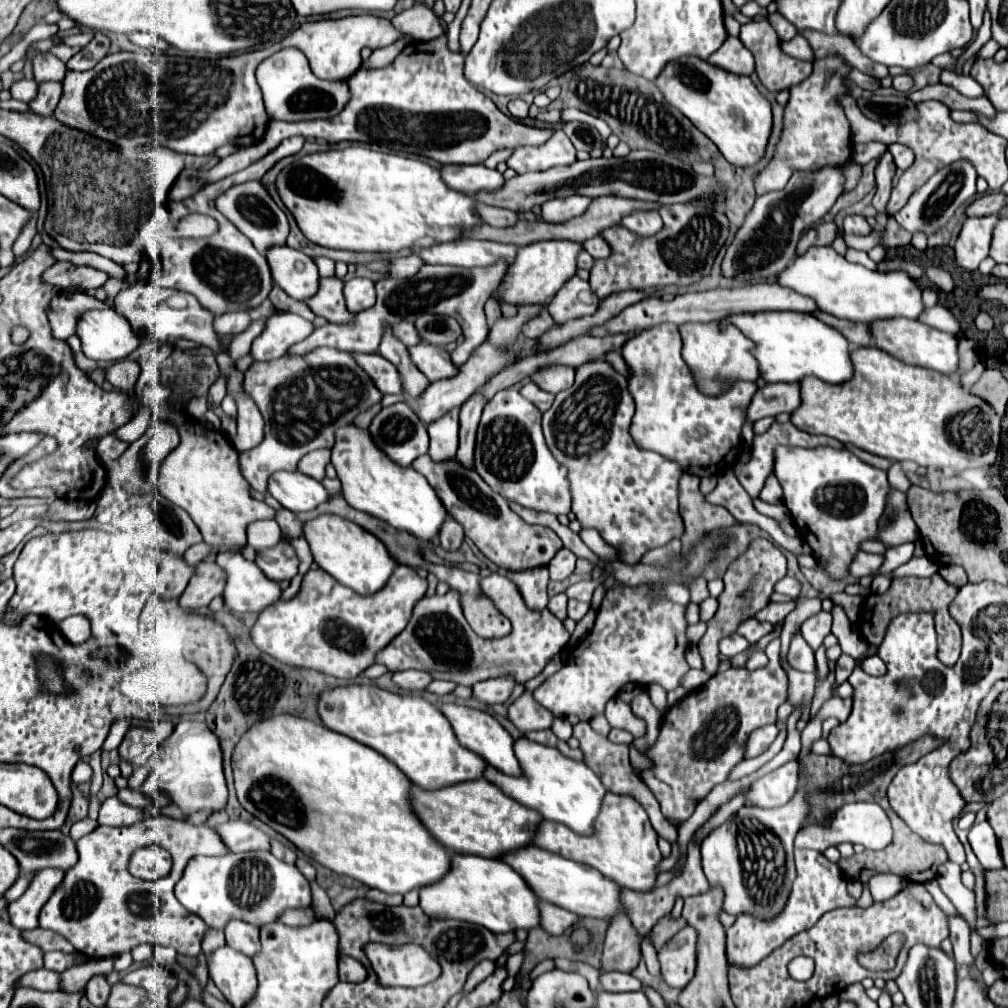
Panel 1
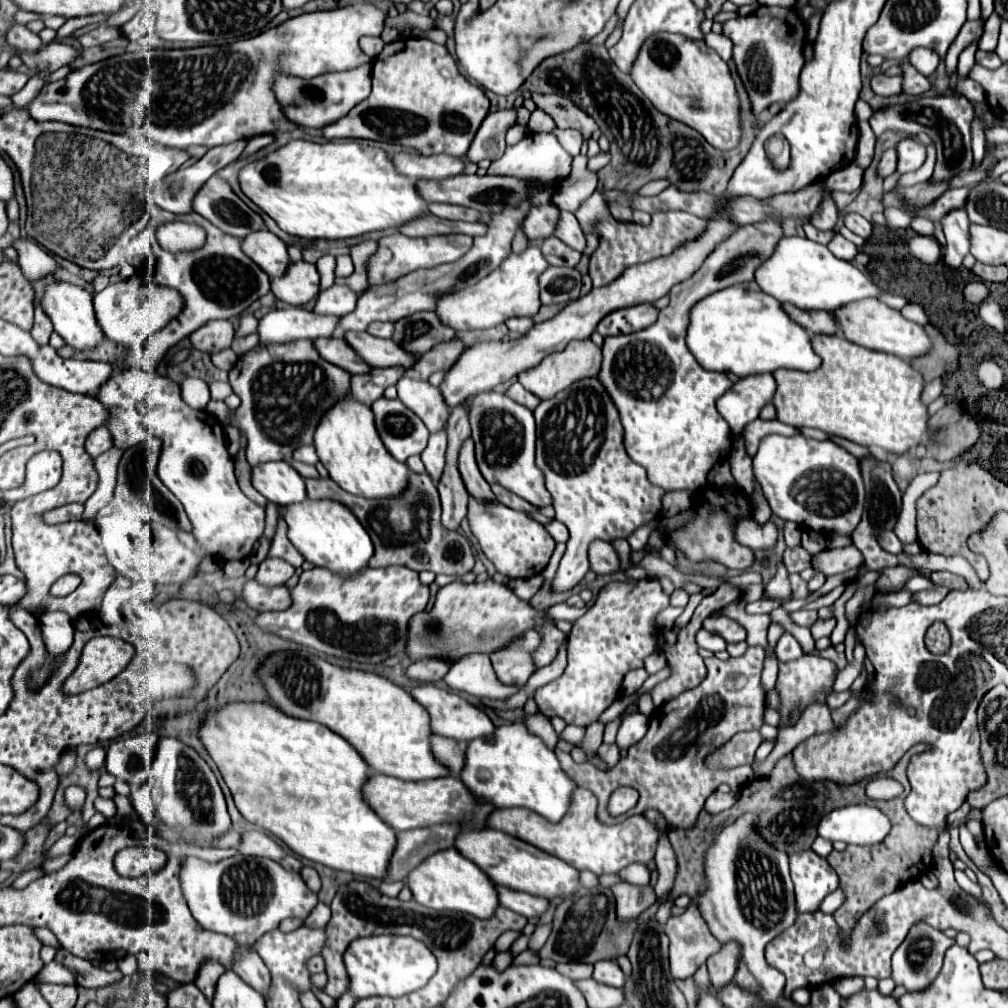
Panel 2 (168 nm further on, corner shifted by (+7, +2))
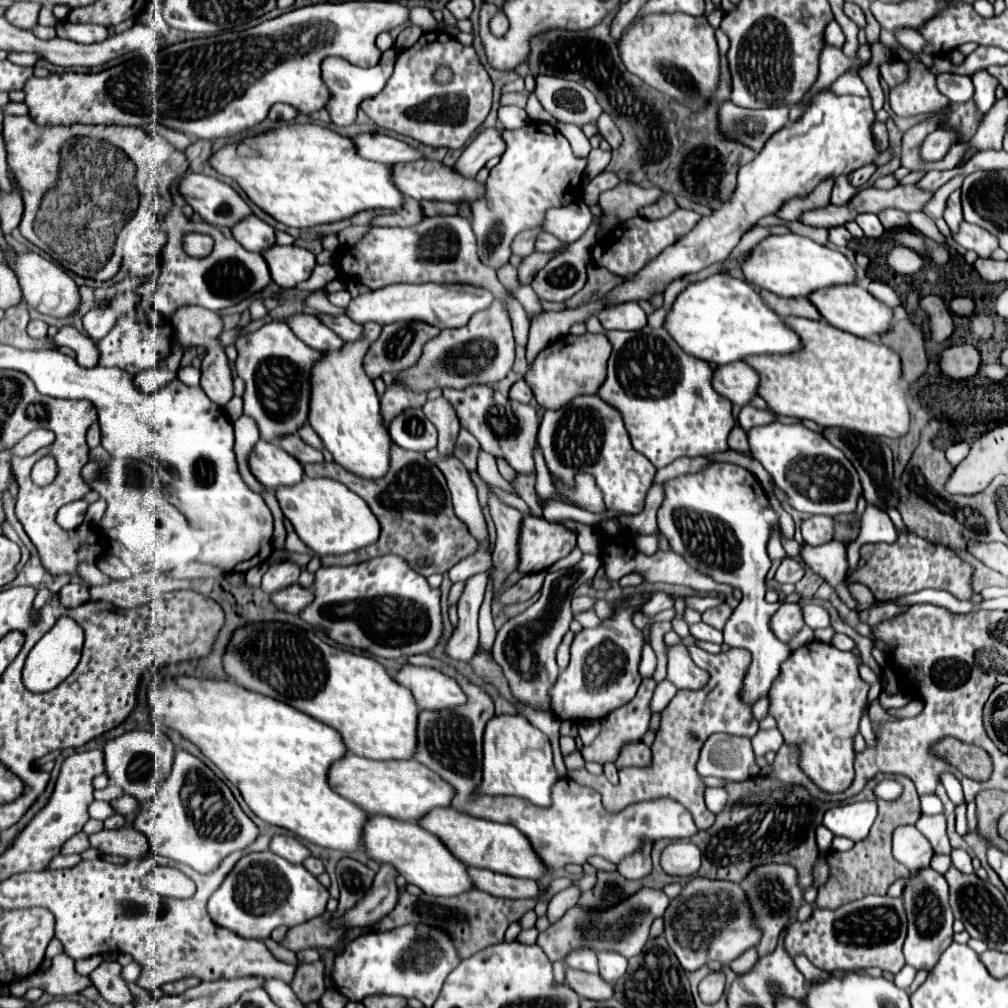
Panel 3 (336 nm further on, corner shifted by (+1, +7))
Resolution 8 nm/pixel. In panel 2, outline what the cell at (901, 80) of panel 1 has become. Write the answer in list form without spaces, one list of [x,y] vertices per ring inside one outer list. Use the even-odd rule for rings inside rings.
[[[904,65],[904,75],[902,75],[902,91],[908,95],[922,95],[930,89],[930,81],[918,73],[912,65]]]

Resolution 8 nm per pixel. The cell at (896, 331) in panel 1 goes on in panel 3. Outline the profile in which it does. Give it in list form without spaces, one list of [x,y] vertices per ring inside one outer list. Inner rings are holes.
[[[836,284],[836,288],[824,288],[820,292],[812,292],[810,296],[812,304],[816,304],[816,310],[820,316],[836,326],[838,330],[846,330],[850,334],[856,334],[860,338],[870,338],[878,340],[882,332],[892,328],[892,308],[876,300],[866,288],[856,286],[856,284]]]

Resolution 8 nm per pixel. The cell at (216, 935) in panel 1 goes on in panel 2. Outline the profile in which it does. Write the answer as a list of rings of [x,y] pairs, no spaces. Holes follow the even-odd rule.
[[[204,961],[202,965],[200,965],[200,969],[198,969],[198,975],[196,975],[196,979],[194,979],[194,983],[202,989],[202,993],[208,997],[208,999],[212,999],[212,995],[214,995],[214,985],[216,985],[216,981],[218,981],[218,977],[224,973],[226,969],[222,967],[222,963],[218,963],[218,961]]]

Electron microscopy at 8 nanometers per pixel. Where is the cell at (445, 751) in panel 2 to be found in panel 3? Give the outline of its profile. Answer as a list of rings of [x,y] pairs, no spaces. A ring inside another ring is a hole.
[[[428,654],[410,656],[408,662],[440,664],[442,674],[454,678],[462,686],[462,692],[468,696],[468,704],[462,704],[460,708],[444,708],[444,712],[422,710],[418,714],[418,742],[414,760],[438,772],[440,778],[456,788],[456,796],[452,798],[452,806],[456,810],[476,818],[516,826],[530,840],[540,860],[544,860],[544,864],[552,868],[552,872],[564,868],[570,862],[584,864],[590,856],[602,856],[604,860],[616,864],[624,856],[638,850],[646,839],[690,838],[698,832],[692,814],[676,800],[644,800],[620,812],[606,812],[606,808],[602,806],[602,796],[596,790],[576,784],[568,776],[556,780],[556,784],[552,786],[552,804],[548,808],[528,804],[528,800],[516,800],[516,796],[476,796],[476,784],[480,784],[482,772],[482,732],[486,722],[494,716],[492,698],[448,662],[442,662]]]

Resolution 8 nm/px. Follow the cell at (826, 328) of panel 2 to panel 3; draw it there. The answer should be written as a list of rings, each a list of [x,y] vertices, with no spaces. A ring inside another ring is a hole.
[[[760,290],[760,296],[780,316],[804,316],[810,320],[822,320],[820,312],[812,306],[808,298],[782,298],[768,290]]]

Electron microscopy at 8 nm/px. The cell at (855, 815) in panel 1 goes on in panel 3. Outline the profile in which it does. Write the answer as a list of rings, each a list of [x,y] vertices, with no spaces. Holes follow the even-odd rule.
[[[852,802],[830,808],[824,814],[824,826],[832,830],[834,836],[846,836],[854,842],[860,842],[868,836],[874,820],[876,802]]]

